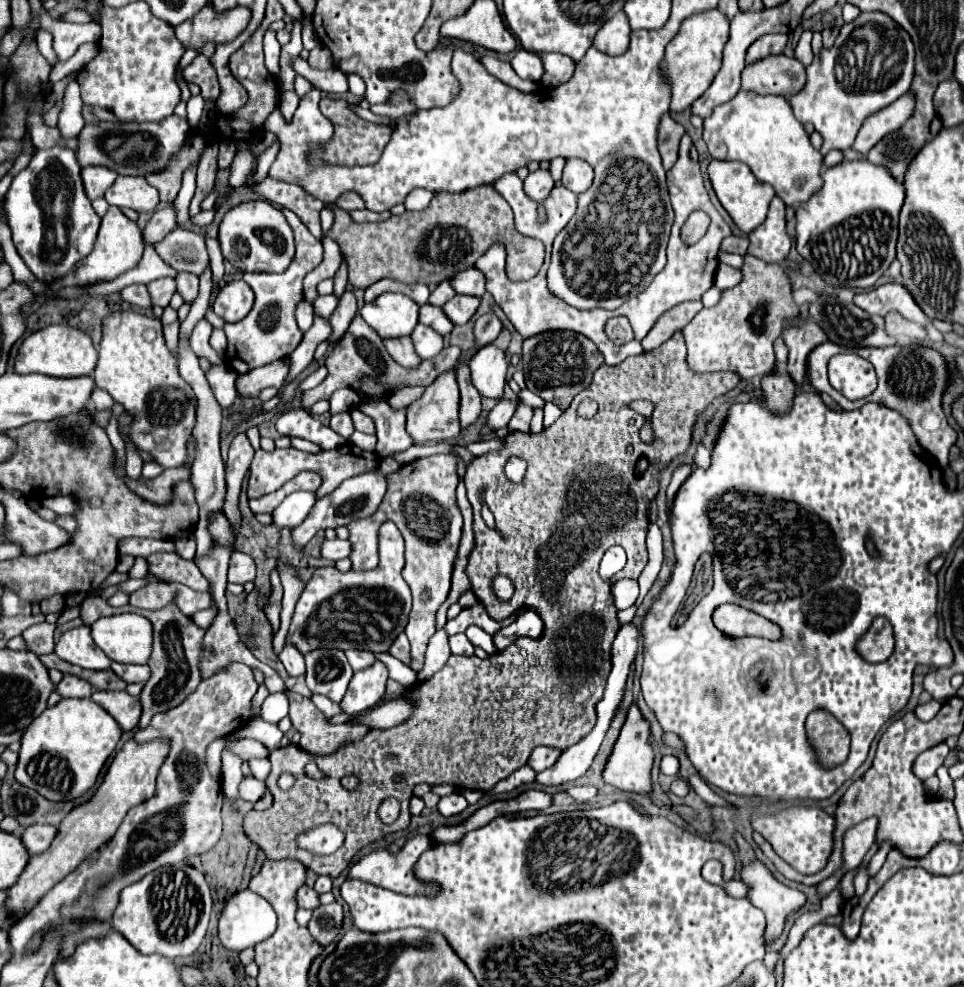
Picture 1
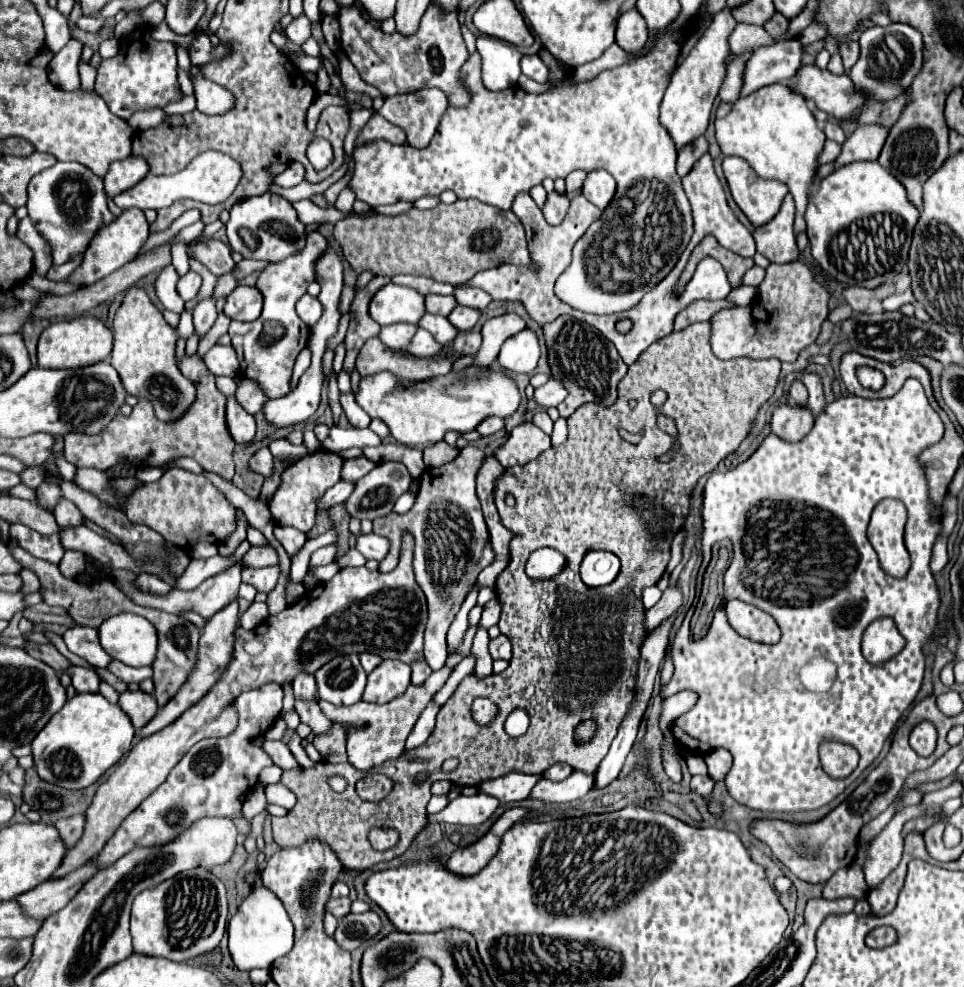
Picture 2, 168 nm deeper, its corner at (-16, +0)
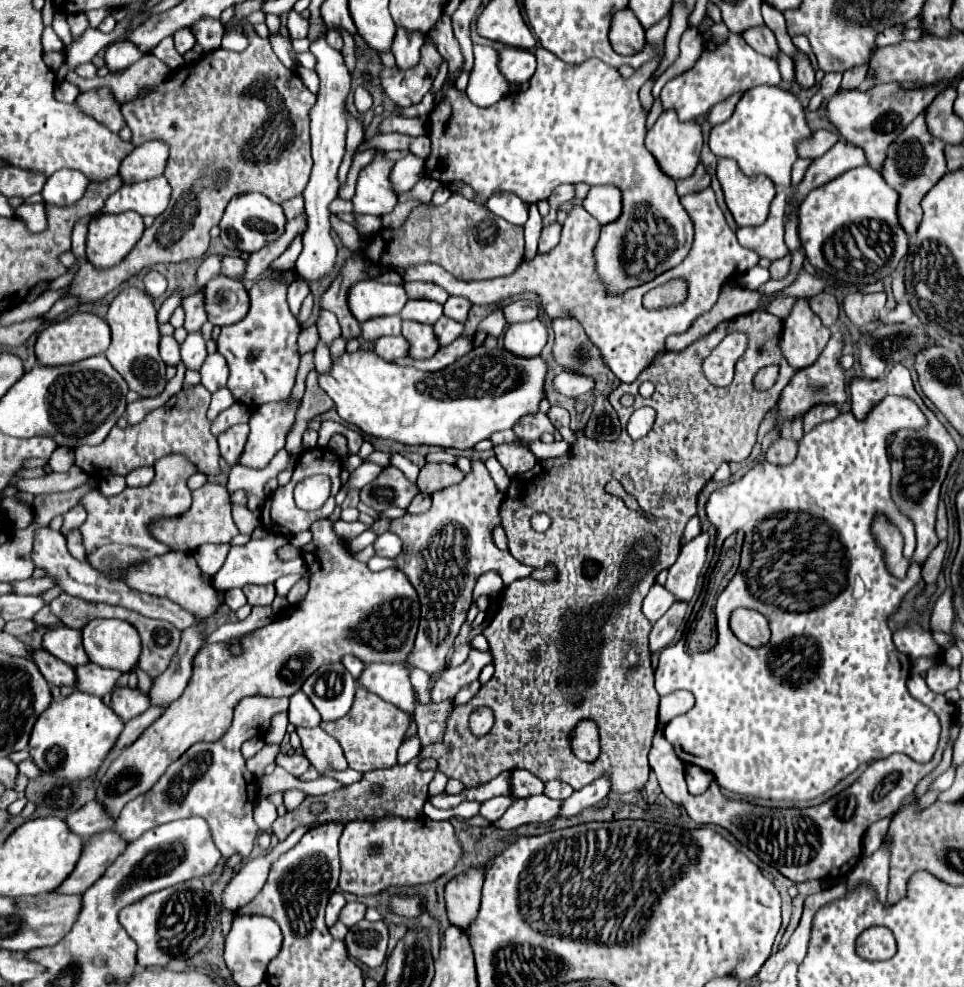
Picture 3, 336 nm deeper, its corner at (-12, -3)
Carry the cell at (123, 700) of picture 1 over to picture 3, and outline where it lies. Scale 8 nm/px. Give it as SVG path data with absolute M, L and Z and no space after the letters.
M116 688L112 692L112 704L110 706L124 722L128 722L150 708L150 696L142 694L138 688L136 690Z

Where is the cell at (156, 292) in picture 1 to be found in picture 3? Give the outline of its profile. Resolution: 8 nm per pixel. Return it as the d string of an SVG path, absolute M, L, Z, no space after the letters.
M208 256L200 264L200 268L196 272L196 286L198 286L198 290L202 290L212 278L216 278L220 274L220 258L222 256Z

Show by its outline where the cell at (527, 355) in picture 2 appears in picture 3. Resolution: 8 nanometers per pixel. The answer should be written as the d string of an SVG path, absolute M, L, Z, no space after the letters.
M540 320L520 322L504 334L504 348L518 358L536 358L548 340L548 332Z

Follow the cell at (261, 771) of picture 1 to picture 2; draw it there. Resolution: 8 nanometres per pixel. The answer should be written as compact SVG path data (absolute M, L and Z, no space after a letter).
M266 683L258 689L246 691L236 699L240 723L236 731L222 739L202 739L196 743L180 763L170 771L168 779L156 793L148 795L108 839L106 847L98 855L98 869L112 865L116 859L132 851L134 847L152 847L172 841L180 831L190 825L190 819L202 817L228 817L238 823L238 833L250 835L250 821L242 815L242 803L246 793L256 785L260 769L272 765L272 759L258 747L252 747L252 739L264 735L282 709L284 689L276 683Z

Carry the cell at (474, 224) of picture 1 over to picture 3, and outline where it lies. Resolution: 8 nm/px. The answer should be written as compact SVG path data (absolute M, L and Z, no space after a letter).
M450 196L442 206L418 204L412 208L404 224L392 230L392 238L386 246L384 230L378 230L370 238L362 238L352 224L346 224L336 216L330 216L330 224L354 256L362 256L380 268L438 264L458 280L470 282L508 276L524 258L524 228L498 218L486 206L476 206L476 202L466 200L464 196Z

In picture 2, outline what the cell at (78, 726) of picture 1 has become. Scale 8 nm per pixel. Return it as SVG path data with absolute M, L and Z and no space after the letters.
M78 693L52 715L48 725L32 741L32 757L38 775L66 789L84 789L120 761L132 747L134 727L128 715L100 693Z

